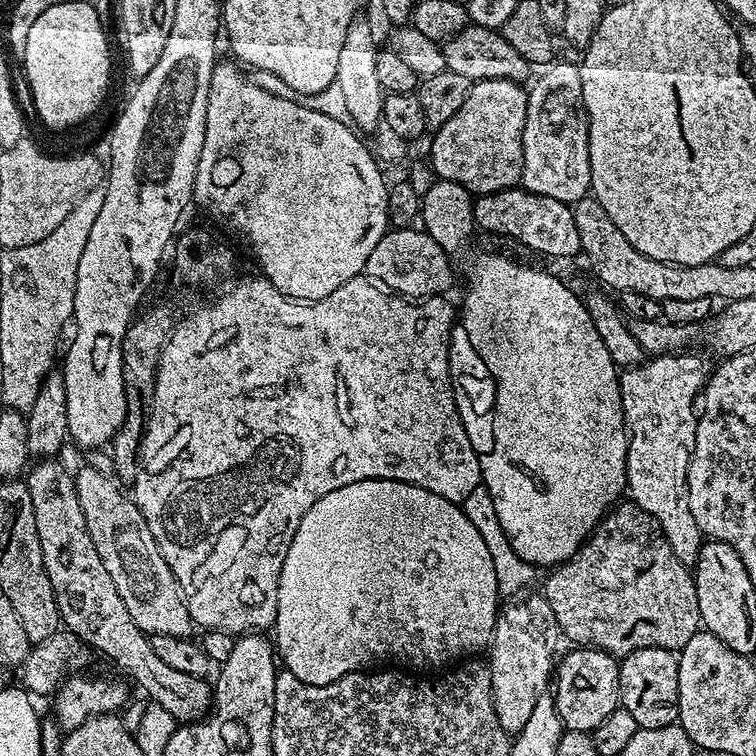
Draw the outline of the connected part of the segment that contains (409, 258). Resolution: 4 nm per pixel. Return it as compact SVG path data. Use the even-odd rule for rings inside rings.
M416 226L392 228L384 233L382 242L378 242L378 246L374 246L370 258L366 258L363 275L401 298L407 298L413 302L423 302L429 296L447 293L447 288L452 284L452 268L448 265L448 260L450 260L449 253L444 252L442 246L438 246L438 242L434 242L434 238L430 238L428 232Z

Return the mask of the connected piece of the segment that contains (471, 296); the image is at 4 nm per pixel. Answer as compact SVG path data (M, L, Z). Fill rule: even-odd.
M480 252L465 262L464 276L468 279L468 293L464 296L462 311L467 315L468 333L472 343L483 352L492 367L492 382L500 406L500 417L494 424L498 429L498 442L494 445L494 454L485 456L480 461L482 484L487 488L490 498L494 498L494 514L498 514L498 522L502 530L506 530L506 538L510 538L514 554L518 554L518 558L522 558L537 569L548 570L575 555L583 547L584 541L595 531L596 525L621 499L619 496L625 495L628 482L628 430L624 426L618 366L610 358L606 342L602 342L598 330L594 330L594 322L586 310L581 293L567 288L554 273L531 268L528 264L519 264L518 261L511 260L500 252Z

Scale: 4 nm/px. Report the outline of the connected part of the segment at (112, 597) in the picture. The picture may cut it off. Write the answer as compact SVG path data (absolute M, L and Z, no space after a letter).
M42 458L35 461L27 471L25 480L30 490L31 505L34 509L34 524L37 527L39 542L42 547L43 568L50 578L51 589L54 590L55 602L58 606L63 627L75 634L91 651L96 649L108 659L112 660L124 673L130 676L135 684L147 695L146 698L163 707L172 714L177 723L196 723L204 719L211 711L213 687L205 678L192 674L180 673L172 669L166 662L160 661L155 653L152 641L147 633L130 617L125 602L119 597L102 558L98 556L97 547L90 538L86 527L85 514L82 513L81 503L75 488L75 477L56 458Z

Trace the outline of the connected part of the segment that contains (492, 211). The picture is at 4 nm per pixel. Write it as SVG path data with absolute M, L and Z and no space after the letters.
M523 186L477 195L472 206L472 219L486 231L493 232L496 236L505 232L522 247L529 248L532 252L541 252L544 256L581 255L577 223L574 222L572 208L558 202L558 198L534 194Z

